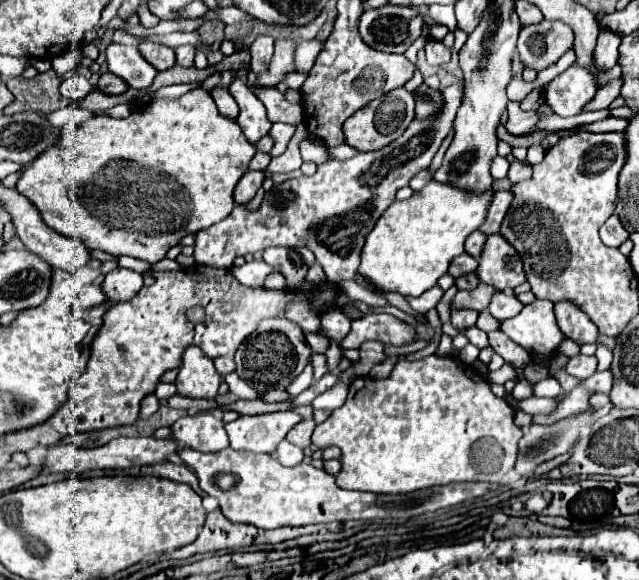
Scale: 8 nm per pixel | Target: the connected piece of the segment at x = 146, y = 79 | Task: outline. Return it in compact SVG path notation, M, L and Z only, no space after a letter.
M113 43L105 49L105 55L107 55L109 71L113 71L121 79L125 79L127 85L133 89L149 87L157 75L157 69L153 69L153 65L149 65L141 57L137 47Z

